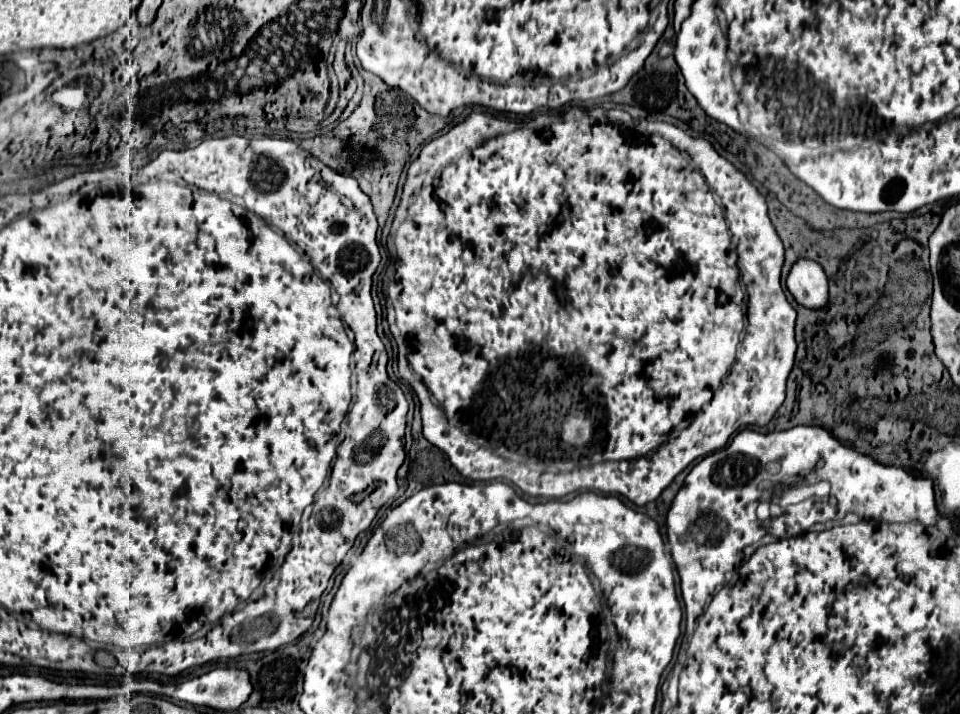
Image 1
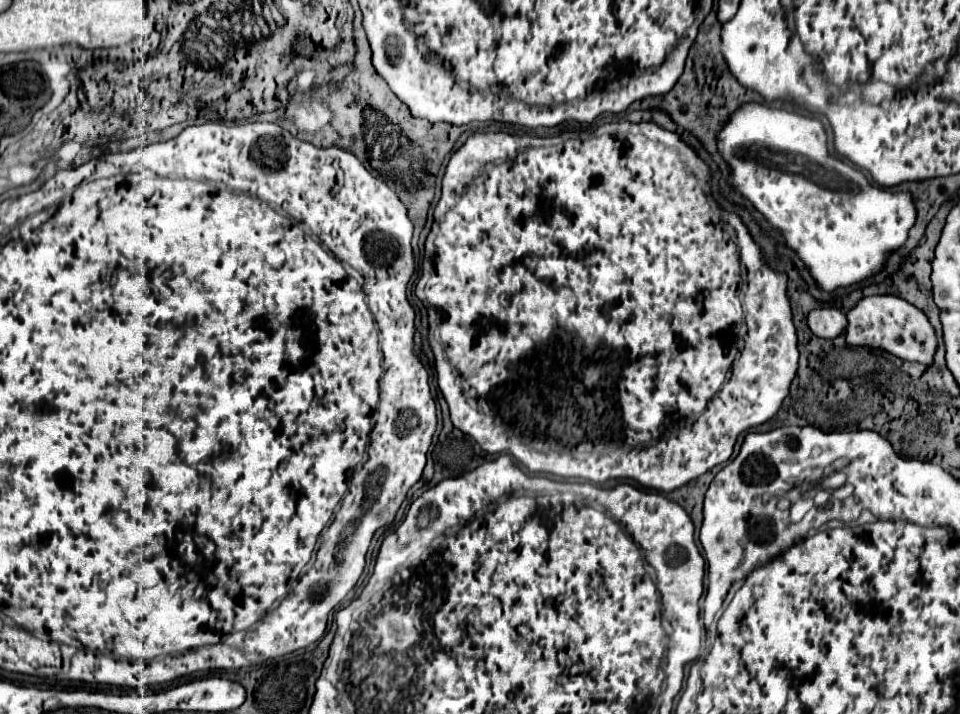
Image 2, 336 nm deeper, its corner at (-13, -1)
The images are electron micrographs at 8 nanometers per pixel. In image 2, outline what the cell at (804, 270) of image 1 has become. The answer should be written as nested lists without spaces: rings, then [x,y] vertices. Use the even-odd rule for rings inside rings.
[[[816,308],[808,314],[808,328],[818,338],[836,338],[846,328],[846,316],[836,308]]]

